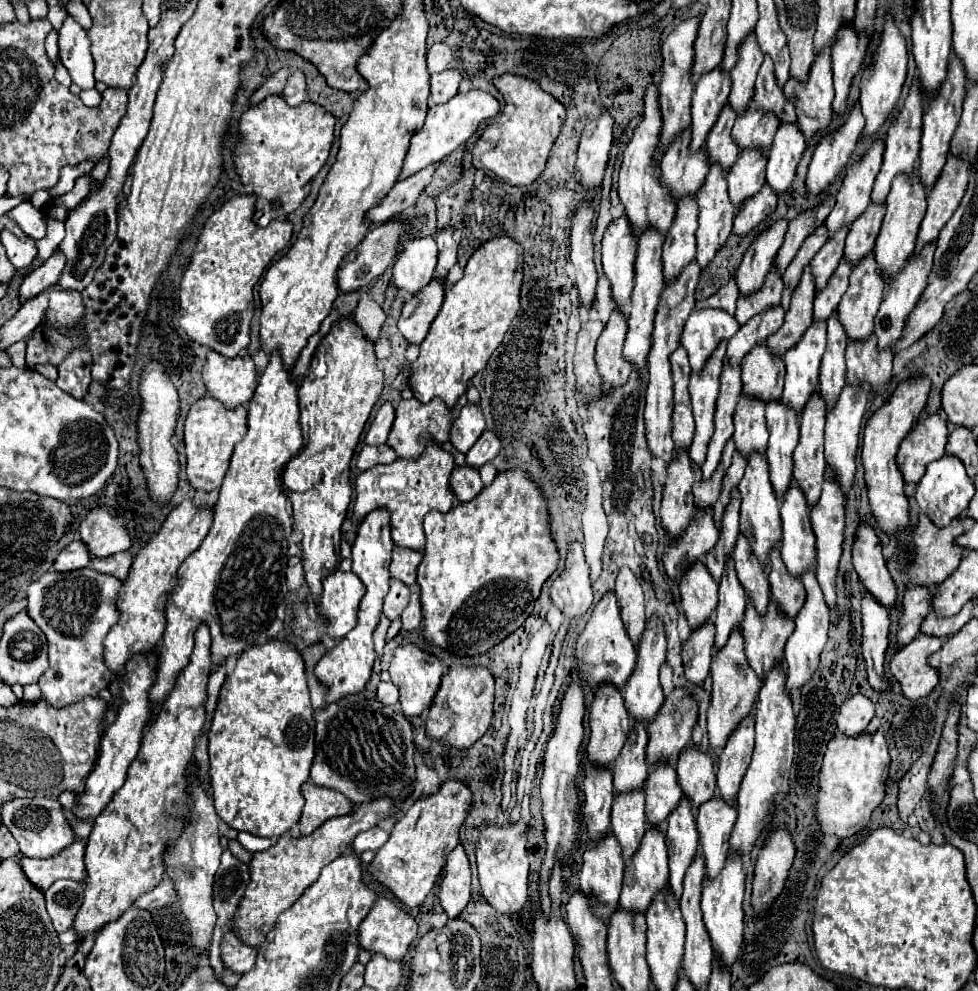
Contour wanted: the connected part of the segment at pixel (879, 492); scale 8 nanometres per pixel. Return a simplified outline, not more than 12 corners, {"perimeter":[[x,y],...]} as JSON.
{"perimeter":[[929,381],[901,383],[867,421],[863,467],[883,533],[909,529],[895,465],[917,425]]}

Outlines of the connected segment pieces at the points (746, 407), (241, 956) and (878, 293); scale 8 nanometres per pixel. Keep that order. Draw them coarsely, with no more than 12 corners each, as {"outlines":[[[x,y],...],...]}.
{"outlines":[[[741,397],[733,441],[745,457],[765,453],[761,401]],[[231,929],[221,941],[221,959],[233,973],[255,965],[255,947]],[[873,253],[855,265],[837,317],[851,341],[873,335],[883,277]]]}

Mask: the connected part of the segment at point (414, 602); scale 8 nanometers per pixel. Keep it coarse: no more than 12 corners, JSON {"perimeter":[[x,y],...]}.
{"perimeter":[[419,593],[411,595],[405,613],[403,629],[415,631],[421,625]]}

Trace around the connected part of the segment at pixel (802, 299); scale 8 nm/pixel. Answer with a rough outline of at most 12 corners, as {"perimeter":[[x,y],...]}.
{"perimeter":[[807,267],[783,327],[767,339],[773,355],[787,353],[813,321],[815,283]]}

